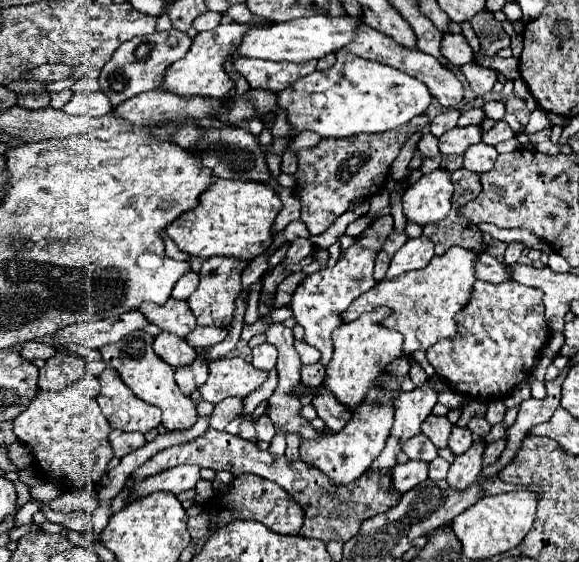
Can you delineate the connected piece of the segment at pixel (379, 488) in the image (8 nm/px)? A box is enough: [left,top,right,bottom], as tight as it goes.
[128,427,400,543]

